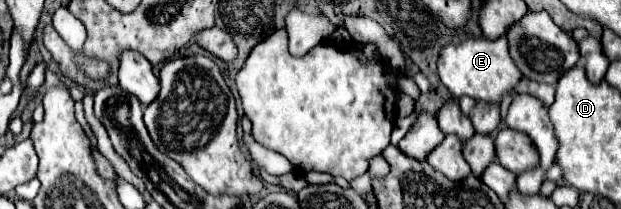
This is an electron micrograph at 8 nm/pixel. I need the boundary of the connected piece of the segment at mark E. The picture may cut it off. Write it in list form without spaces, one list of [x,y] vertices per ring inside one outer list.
[[[505,36],[497,40],[467,38],[459,44],[449,44],[441,50],[437,68],[439,68],[441,82],[455,98],[471,96],[475,100],[483,100],[489,104],[499,104],[505,94],[513,94],[513,88],[523,78],[513,58],[509,56],[509,46]]]

